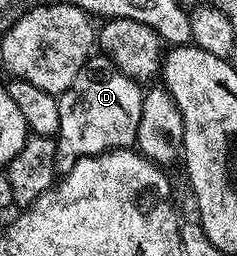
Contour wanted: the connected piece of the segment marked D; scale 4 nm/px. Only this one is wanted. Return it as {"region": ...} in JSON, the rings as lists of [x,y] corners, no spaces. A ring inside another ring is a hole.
{"region":[[[90,57],[84,70],[57,99],[59,104],[59,132],[55,168],[58,175],[71,172],[80,158],[92,158],[106,150],[132,147],[139,132],[139,116],[143,90],[112,64],[101,66],[102,59]]]}

